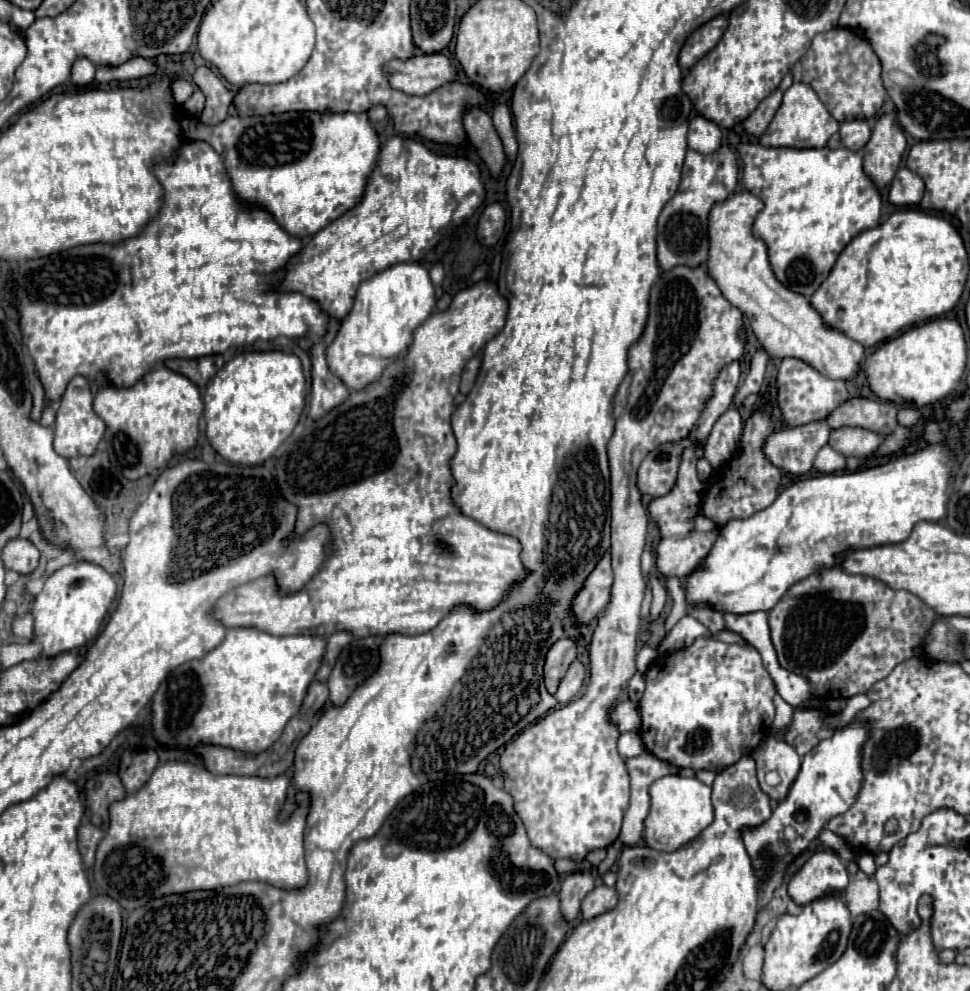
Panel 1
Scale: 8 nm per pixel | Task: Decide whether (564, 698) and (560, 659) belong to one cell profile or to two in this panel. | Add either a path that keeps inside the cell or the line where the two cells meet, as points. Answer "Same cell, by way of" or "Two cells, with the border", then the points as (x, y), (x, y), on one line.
Two cells, with the border (554, 695), (557, 693), (559, 684), (565, 677), (569, 666), (576, 659), (580, 658)

